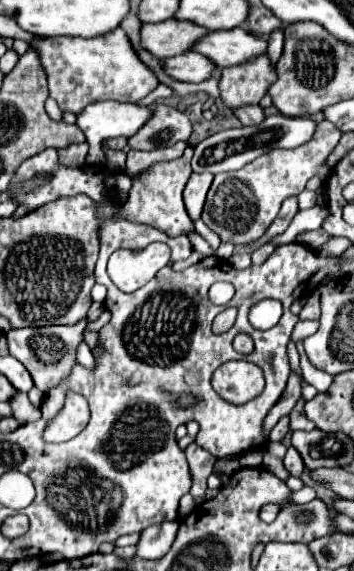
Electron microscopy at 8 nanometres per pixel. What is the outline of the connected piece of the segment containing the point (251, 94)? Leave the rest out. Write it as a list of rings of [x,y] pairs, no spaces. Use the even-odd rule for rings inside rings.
[[[259,56],[235,68],[223,68],[219,80],[221,100],[231,112],[247,104],[259,104],[275,80],[277,74],[267,56]]]

